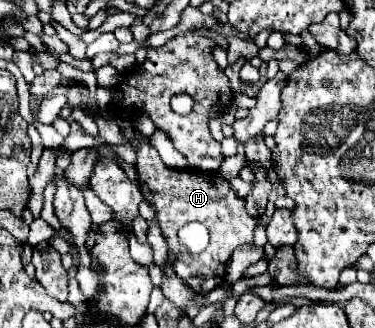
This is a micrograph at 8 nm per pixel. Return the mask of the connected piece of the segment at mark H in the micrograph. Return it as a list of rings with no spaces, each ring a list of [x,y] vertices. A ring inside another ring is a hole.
[[[138,133],[138,145],[136,145],[136,173],[138,183],[142,189],[144,199],[156,209],[156,221],[162,227],[162,233],[170,245],[170,253],[176,253],[174,269],[178,277],[192,287],[194,293],[206,295],[216,285],[224,281],[226,263],[232,255],[232,251],[240,245],[252,243],[256,221],[248,215],[244,207],[244,199],[240,199],[230,183],[216,171],[200,171],[200,169],[172,169],[166,167],[158,155],[158,151],[150,145],[146,137]],[[190,221],[206,223],[210,231],[210,245],[206,251],[198,255],[190,255],[180,243],[178,243],[178,229]]]

